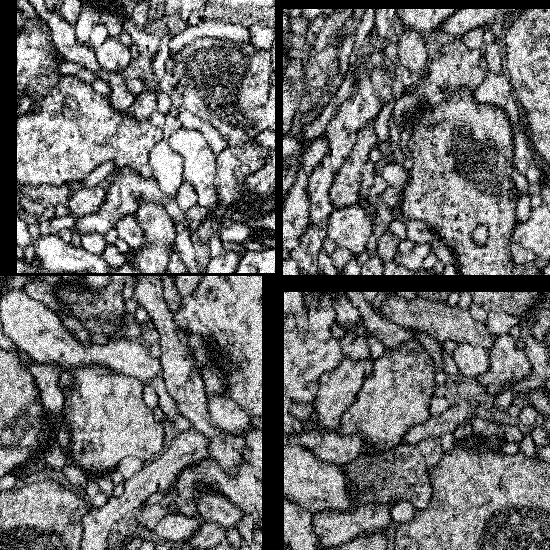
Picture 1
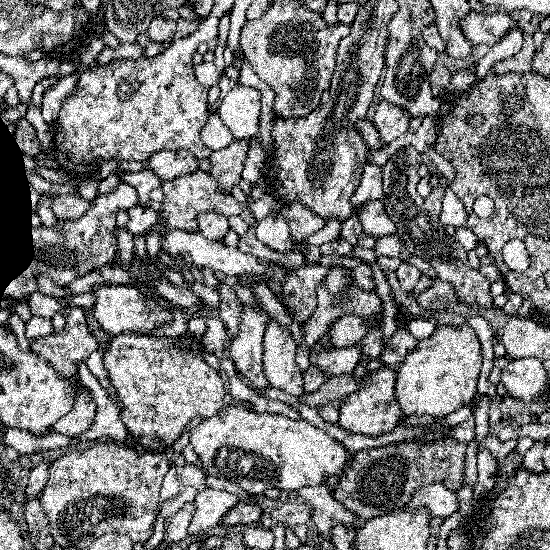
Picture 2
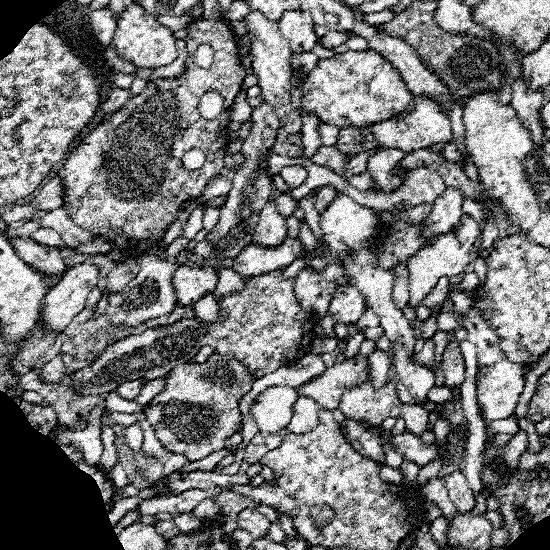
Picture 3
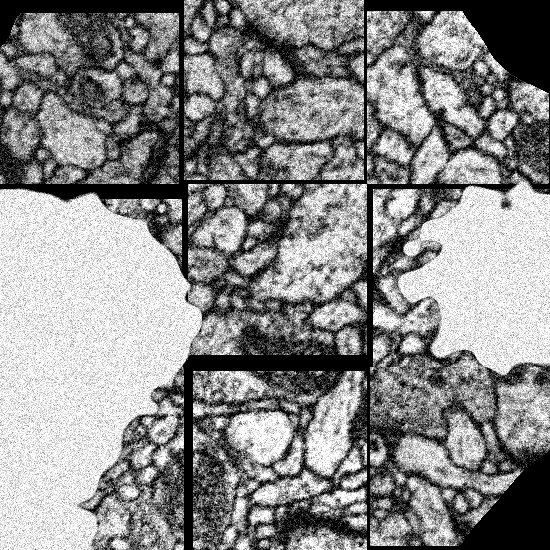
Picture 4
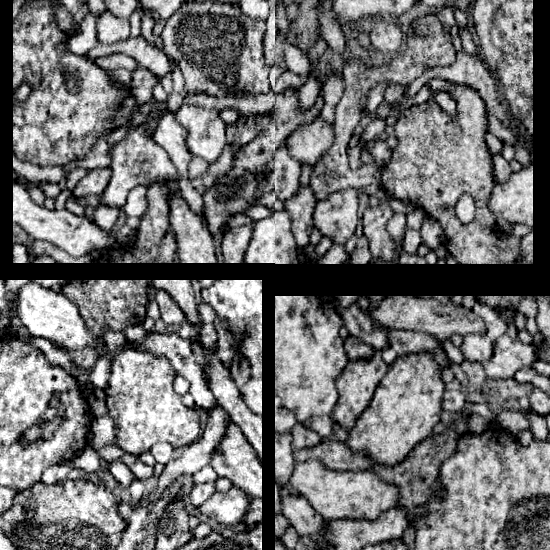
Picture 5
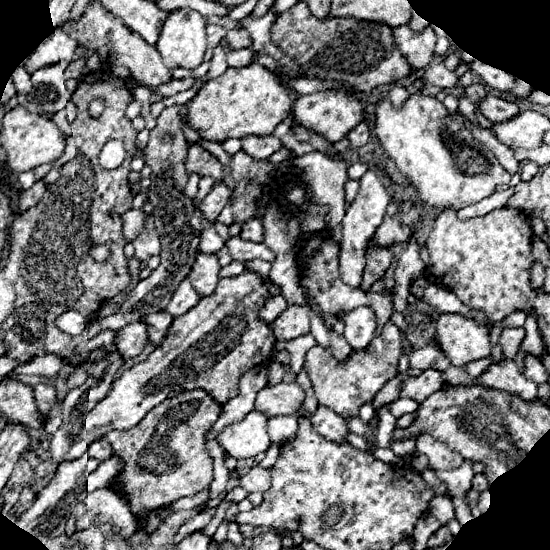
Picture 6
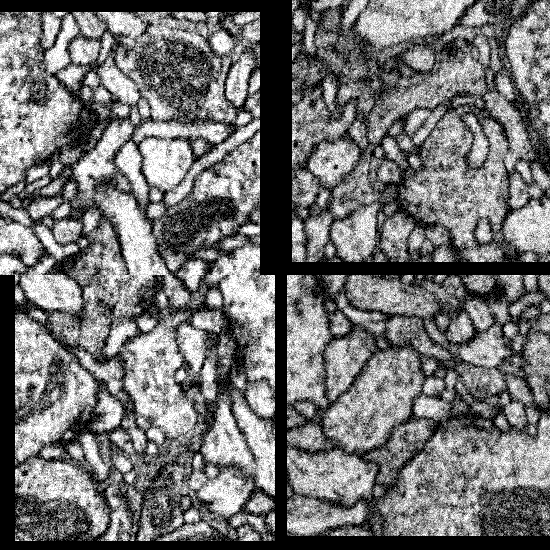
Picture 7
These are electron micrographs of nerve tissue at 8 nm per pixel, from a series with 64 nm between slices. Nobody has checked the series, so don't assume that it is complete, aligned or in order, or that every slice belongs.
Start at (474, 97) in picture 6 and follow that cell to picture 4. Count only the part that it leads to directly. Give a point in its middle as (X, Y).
(500, 125)

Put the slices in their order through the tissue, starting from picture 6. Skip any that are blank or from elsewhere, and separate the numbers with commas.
6, 2, 3, 1, 5, 7, 4

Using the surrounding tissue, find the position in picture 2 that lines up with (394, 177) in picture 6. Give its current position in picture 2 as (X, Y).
(277, 402)

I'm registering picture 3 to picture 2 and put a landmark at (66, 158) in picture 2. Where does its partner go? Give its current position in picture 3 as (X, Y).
(416, 515)

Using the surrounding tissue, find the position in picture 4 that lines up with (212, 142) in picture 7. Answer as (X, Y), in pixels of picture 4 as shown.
(215, 414)

